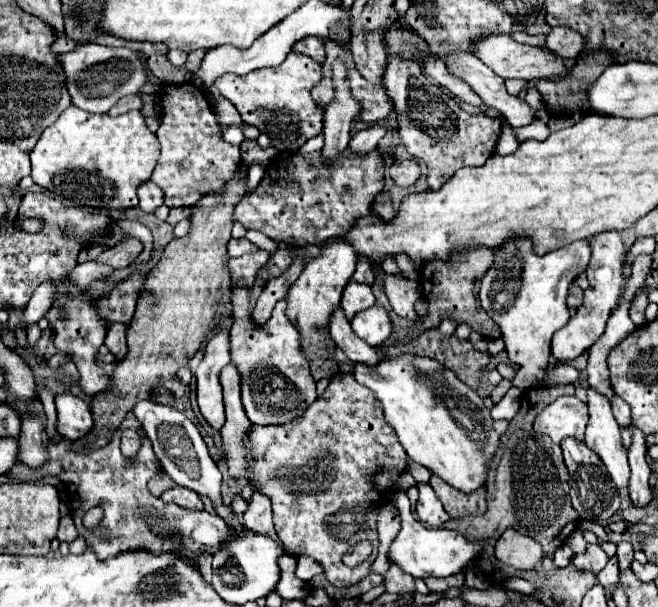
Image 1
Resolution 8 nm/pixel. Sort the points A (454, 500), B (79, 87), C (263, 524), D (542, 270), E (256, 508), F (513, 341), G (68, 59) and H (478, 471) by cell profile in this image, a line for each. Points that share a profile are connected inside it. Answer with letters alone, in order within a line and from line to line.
A
B G
C E
D F
H

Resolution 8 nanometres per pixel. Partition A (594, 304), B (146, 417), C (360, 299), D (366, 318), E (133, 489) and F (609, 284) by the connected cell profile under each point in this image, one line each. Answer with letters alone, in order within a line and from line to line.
A F
B
C
D
E

